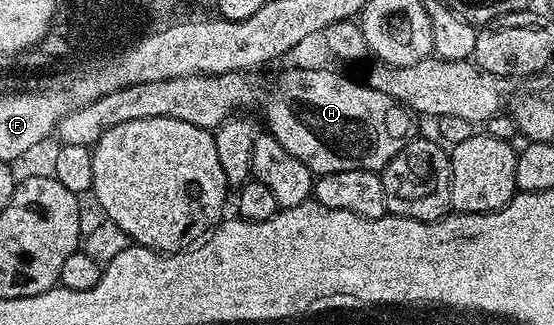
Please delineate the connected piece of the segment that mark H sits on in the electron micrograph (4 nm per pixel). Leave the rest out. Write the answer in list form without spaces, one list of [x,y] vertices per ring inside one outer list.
[[[288,70],[276,83],[272,86],[272,91],[268,91],[266,87],[259,86],[256,82],[251,82],[247,73],[238,74],[195,74],[194,76],[180,76],[174,80],[154,80],[154,84],[130,84],[130,88],[122,88],[118,92],[110,92],[110,96],[102,96],[102,100],[94,100],[94,104],[86,104],[86,108],[78,108],[74,112],[70,112],[67,116],[56,125],[55,137],[63,144],[82,144],[83,146],[93,147],[96,145],[105,130],[114,128],[118,124],[126,124],[130,120],[150,120],[151,118],[169,118],[170,120],[186,120],[186,124],[194,124],[203,130],[215,131],[217,126],[221,126],[226,119],[233,117],[237,113],[239,106],[261,106],[264,109],[264,118],[268,121],[266,126],[267,133],[274,136],[274,140],[278,140],[278,144],[282,144],[282,148],[286,148],[286,152],[290,152],[290,156],[298,156],[298,160],[302,160],[302,164],[306,164],[306,168],[312,170],[313,175],[319,176],[329,174],[330,172],[342,172],[343,170],[374,170],[381,171],[384,166],[393,158],[398,156],[398,152],[413,137],[412,118],[413,111],[401,102],[390,100],[390,96],[385,96],[382,92],[374,92],[374,88],[370,88],[363,81],[355,82],[352,78],[343,78],[340,74],[335,74],[332,70]]]

